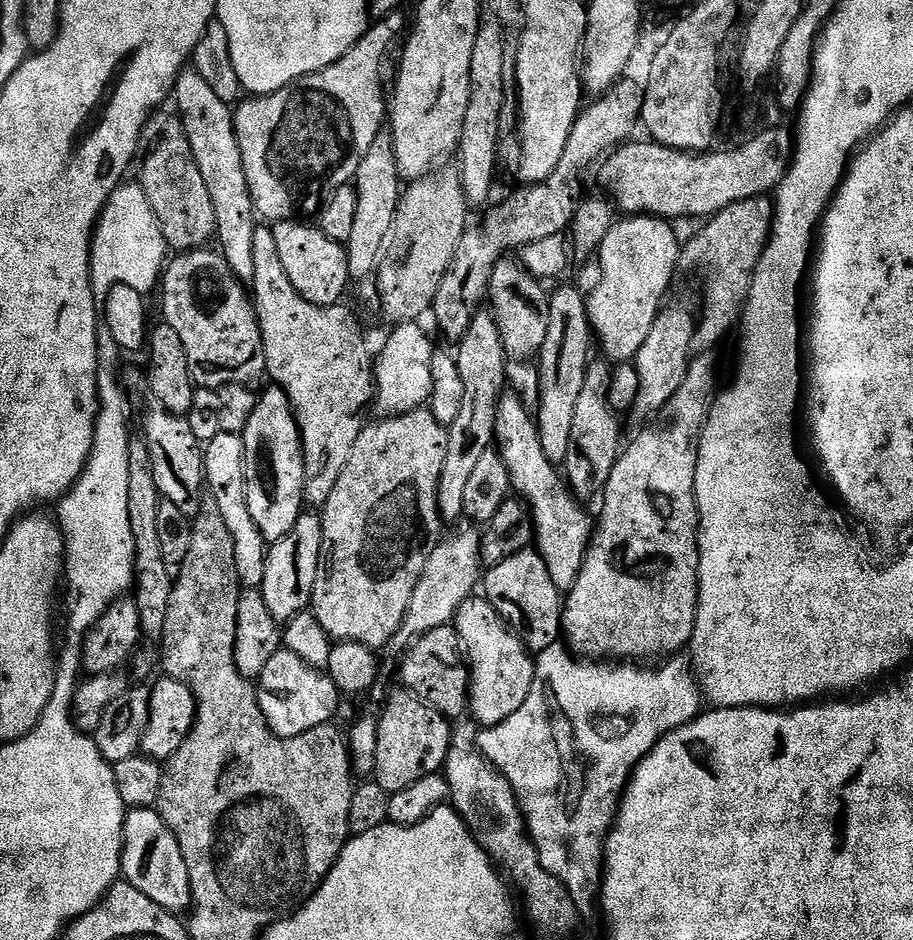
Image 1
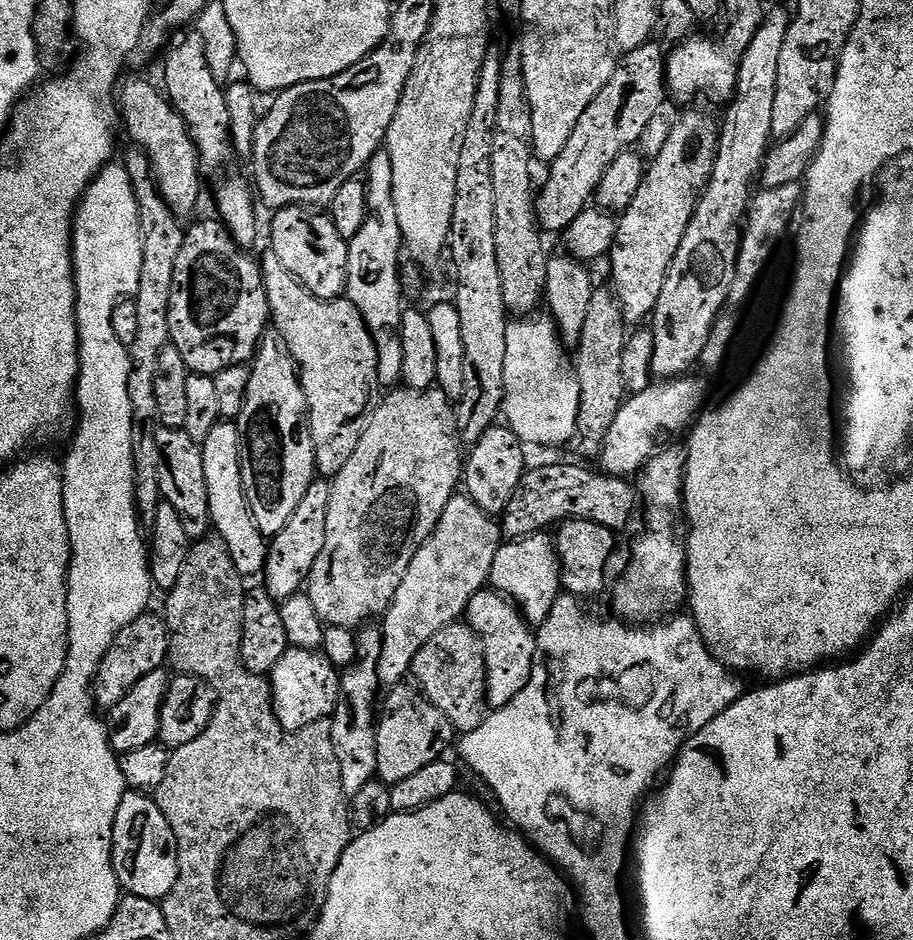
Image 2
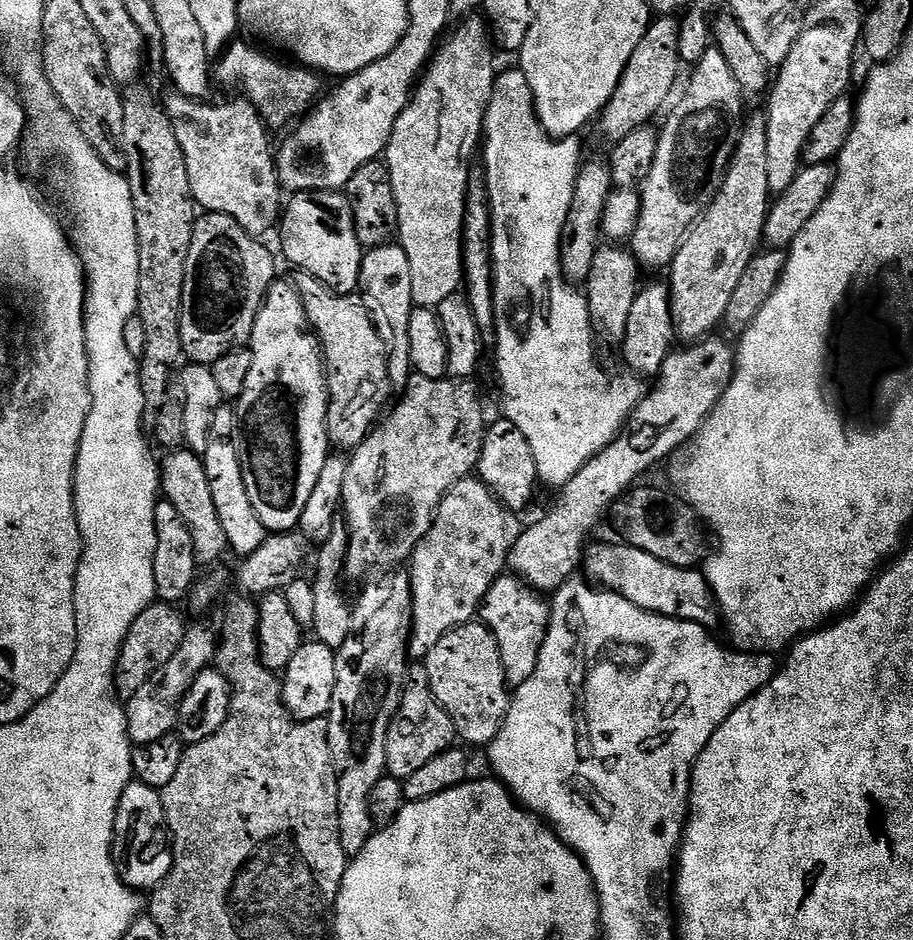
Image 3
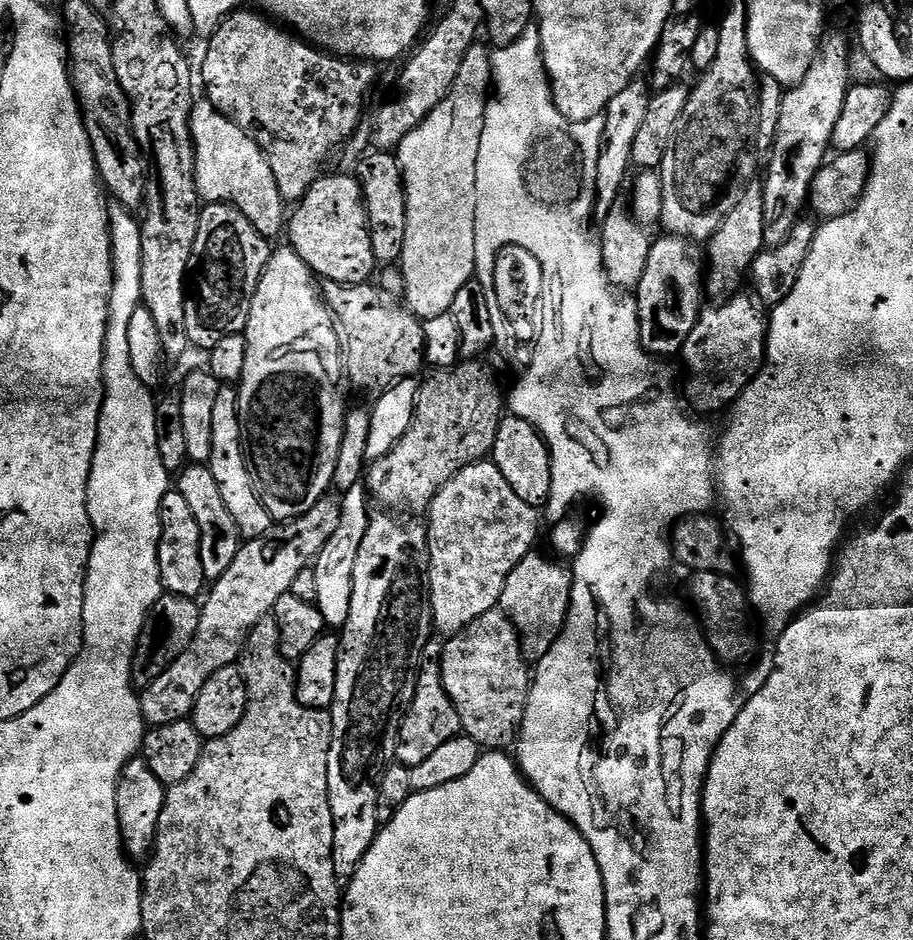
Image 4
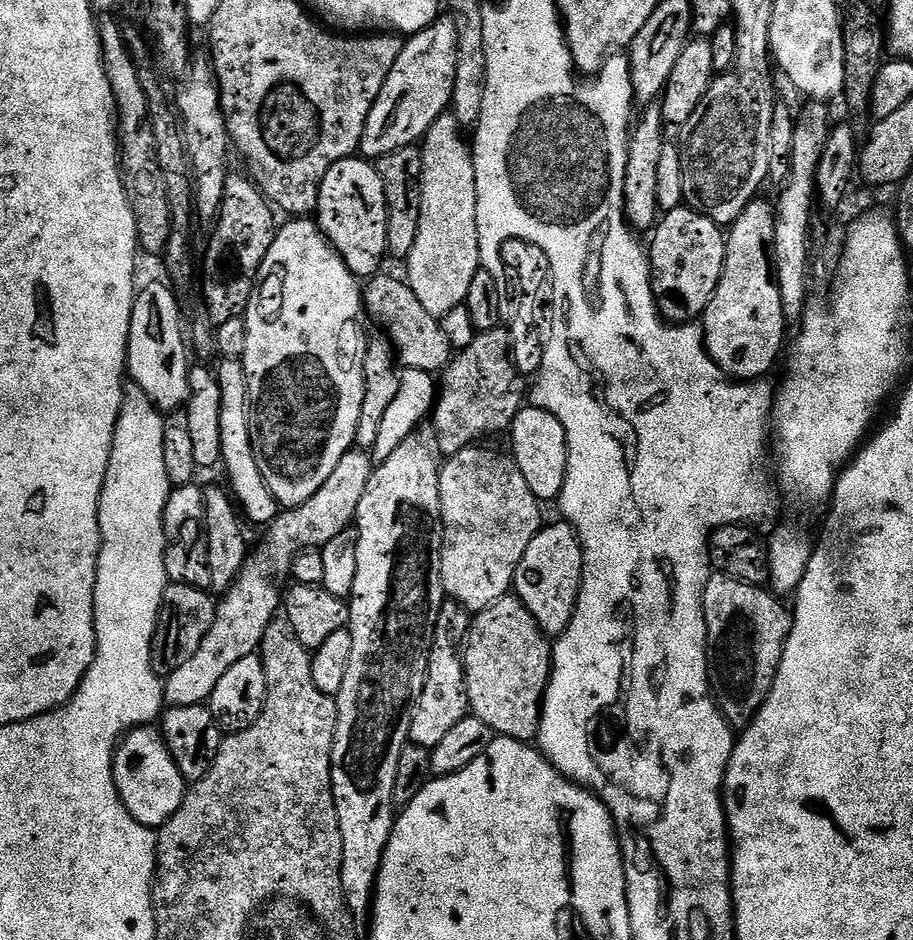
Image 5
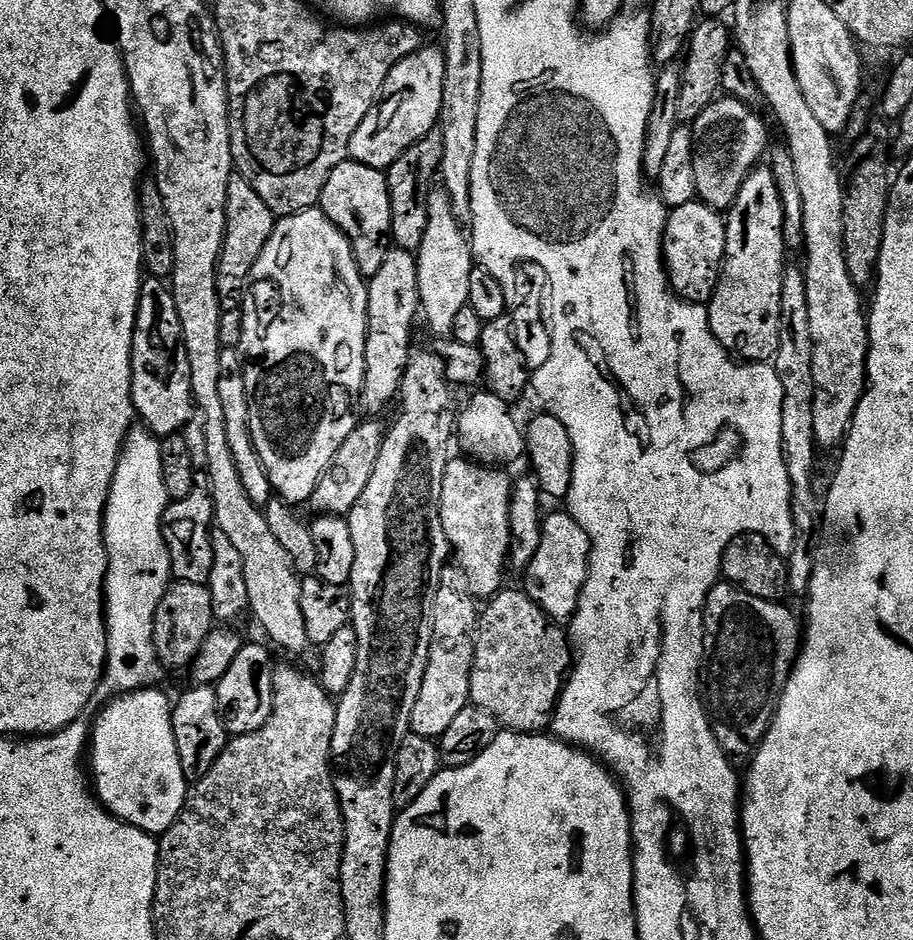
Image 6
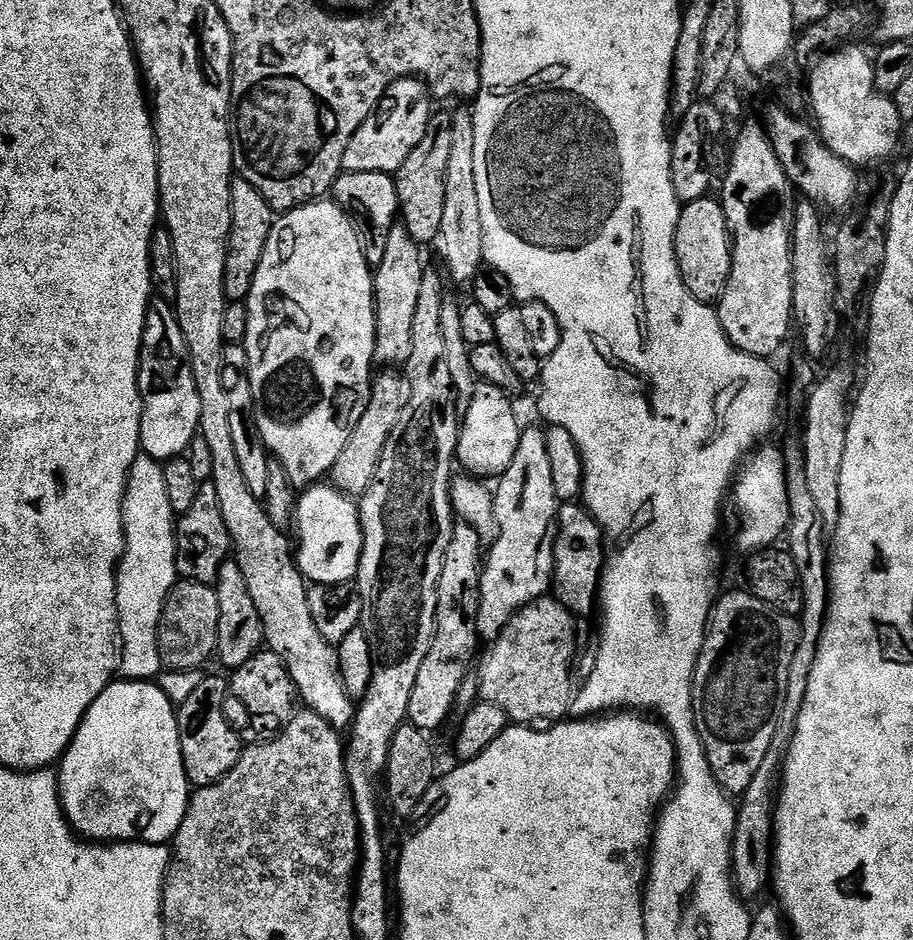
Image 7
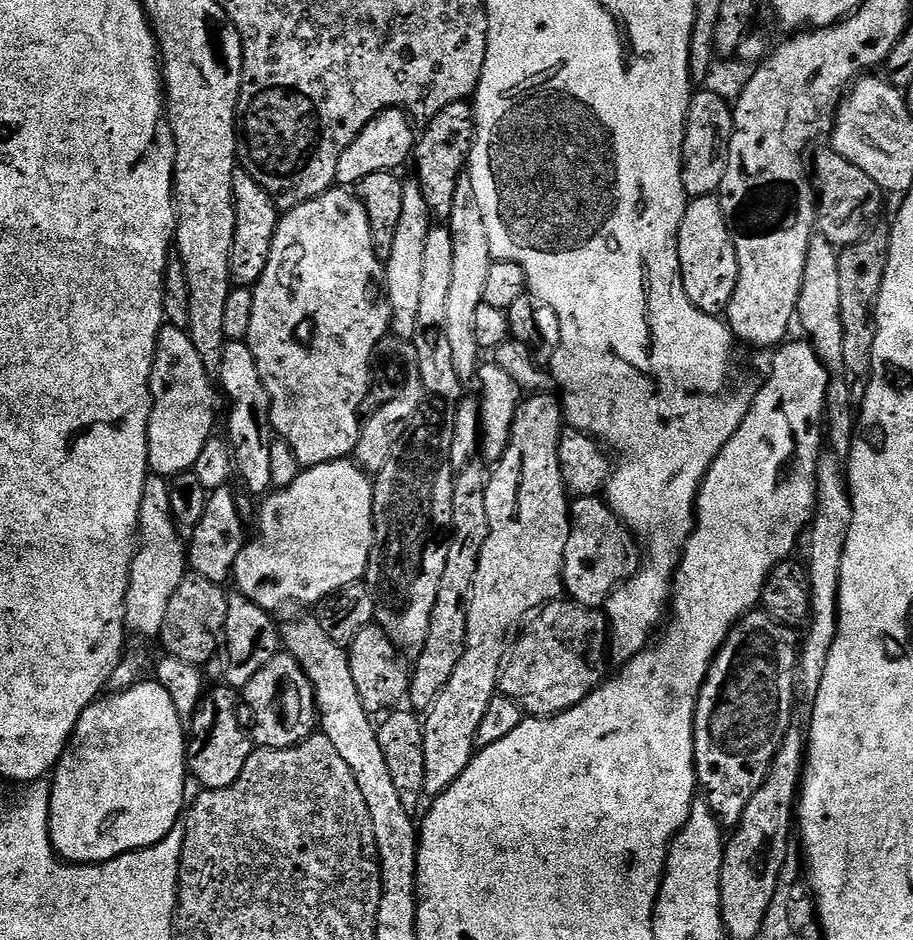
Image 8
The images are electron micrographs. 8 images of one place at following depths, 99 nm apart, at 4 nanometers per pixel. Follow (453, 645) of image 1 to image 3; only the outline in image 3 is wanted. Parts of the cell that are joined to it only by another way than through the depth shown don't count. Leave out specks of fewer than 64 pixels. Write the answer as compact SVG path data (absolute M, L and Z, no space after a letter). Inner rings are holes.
M483 622L463 624L447 632L422 663L434 698L456 724L457 737L465 745L491 744L504 725L510 703L510 685L492 631Z

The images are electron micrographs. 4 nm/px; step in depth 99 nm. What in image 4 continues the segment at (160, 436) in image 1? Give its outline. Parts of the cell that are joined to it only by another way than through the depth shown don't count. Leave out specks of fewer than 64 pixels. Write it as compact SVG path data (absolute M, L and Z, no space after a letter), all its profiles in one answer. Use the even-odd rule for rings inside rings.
M189 463L180 469L178 478L180 478L178 490L186 500L194 522L198 524L204 579L215 582L218 578L222 578L222 574L226 574L226 570L230 570L230 562L234 562L238 554L242 543L240 531L234 520L230 518L226 504L222 502L220 487L214 482L214 474L211 473L207 463Z

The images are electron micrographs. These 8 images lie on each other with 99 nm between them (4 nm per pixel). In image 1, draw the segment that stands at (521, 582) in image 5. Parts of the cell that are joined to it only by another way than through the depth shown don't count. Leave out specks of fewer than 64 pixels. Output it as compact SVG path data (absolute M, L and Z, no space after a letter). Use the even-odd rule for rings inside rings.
M473 594L466 602L462 602L462 606L456 611L454 627L460 635L460 642L470 665L468 712L480 723L481 729L498 726L502 722L506 722L506 718L510 718L510 714L516 713L530 694L530 686L534 682L536 673L536 661L533 653L529 652L527 646L513 634L512 629L497 614L489 600L485 600L480 594Z

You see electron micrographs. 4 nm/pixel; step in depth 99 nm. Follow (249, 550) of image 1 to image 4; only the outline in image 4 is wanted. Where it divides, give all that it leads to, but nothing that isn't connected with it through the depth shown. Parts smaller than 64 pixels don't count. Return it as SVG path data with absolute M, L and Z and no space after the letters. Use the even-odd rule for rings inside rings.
M222 386L216 398L212 413L211 453L207 465L214 474L214 482L220 487L222 502L226 504L226 510L230 512L230 518L236 523L241 537L250 541L266 534L274 523L274 516L266 504L260 501L261 493L254 483L254 476L246 459L246 448L242 443L239 395L230 386Z

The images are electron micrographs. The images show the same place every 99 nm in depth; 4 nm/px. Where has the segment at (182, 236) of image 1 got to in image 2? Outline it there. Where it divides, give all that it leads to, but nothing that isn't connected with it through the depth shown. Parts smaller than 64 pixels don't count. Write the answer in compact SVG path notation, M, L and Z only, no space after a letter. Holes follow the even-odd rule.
M126 80L118 88L118 112L122 117L123 127L124 124L128 127L128 132L133 138L132 142L148 156L156 187L166 206L177 218L185 218L184 216L190 215L200 204L200 180L202 181L200 160L196 157L196 147L190 138L186 122L176 113L167 95L157 85L156 89L148 80Z

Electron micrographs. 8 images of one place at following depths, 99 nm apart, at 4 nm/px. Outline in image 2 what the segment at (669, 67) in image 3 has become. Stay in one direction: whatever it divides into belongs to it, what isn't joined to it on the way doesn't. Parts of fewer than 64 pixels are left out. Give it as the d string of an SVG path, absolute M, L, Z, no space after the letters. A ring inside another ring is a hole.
M656 42L638 46L619 61L610 82L602 86L598 98L594 98L594 102L586 106L582 118L578 118L578 126L574 126L574 134L570 134L570 142L566 142L562 154L558 154L558 158L551 161L549 168L552 169L548 172L548 181L545 182L544 188L542 184L536 197L538 223L545 233L567 232L574 218L578 218L578 214L582 214L585 208L593 203L603 175L611 164L619 155L636 146L632 144L638 143L643 138L644 131L659 114L660 107L664 104L664 92L666 96L666 52L665 49L660 49Z

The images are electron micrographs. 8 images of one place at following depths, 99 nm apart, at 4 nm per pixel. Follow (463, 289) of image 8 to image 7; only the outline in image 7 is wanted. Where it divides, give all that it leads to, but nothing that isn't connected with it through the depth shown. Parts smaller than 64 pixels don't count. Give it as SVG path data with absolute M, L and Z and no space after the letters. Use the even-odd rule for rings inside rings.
M471 111L453 115L454 143L446 169L446 203L438 241L440 256L458 283L467 285L476 279L484 264L482 209L478 206L478 182L474 179L474 122Z

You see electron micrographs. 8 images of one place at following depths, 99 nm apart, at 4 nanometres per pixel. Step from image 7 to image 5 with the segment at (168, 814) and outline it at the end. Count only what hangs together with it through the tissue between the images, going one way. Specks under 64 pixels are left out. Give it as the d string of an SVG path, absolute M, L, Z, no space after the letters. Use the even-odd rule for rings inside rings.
M129 731L115 749L112 762L113 785L120 797L120 803L129 814L140 814L143 808L167 813L174 804L174 799L172 800L168 792L185 787L184 776L180 773L183 771L172 760L163 739L156 737L155 740L148 732L136 731Z

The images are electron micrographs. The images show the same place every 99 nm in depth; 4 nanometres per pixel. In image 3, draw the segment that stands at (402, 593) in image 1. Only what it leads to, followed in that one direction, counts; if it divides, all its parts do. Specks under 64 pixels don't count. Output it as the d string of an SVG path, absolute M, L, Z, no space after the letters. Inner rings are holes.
M413 374L409 378L408 388L398 399L401 400L391 405L392 413L389 416L387 413L348 456L342 505L342 519L348 528L348 556L344 564L348 576L367 577L377 570L395 569L403 565L400 564L403 560L404 563L411 561L416 547L422 538L426 538L444 495L459 480L469 479L477 471L484 445L486 419L484 408L480 405L480 392L472 383L471 379L435 380Z

